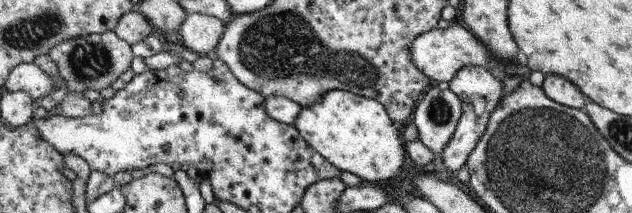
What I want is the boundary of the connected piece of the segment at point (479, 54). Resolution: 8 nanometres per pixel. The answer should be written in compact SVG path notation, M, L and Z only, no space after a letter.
M455 23L446 29L436 28L417 36L415 42L411 44L411 57L413 58L414 64L428 78L436 80L439 83L449 83L461 68L467 67L468 65L484 67L492 73L501 75L501 77L505 77L506 75L514 77L518 75L528 78L530 76L530 74L527 74L529 70L522 59L518 58L518 62L516 63L503 63L492 54L492 51L484 42L472 34L472 31Z

